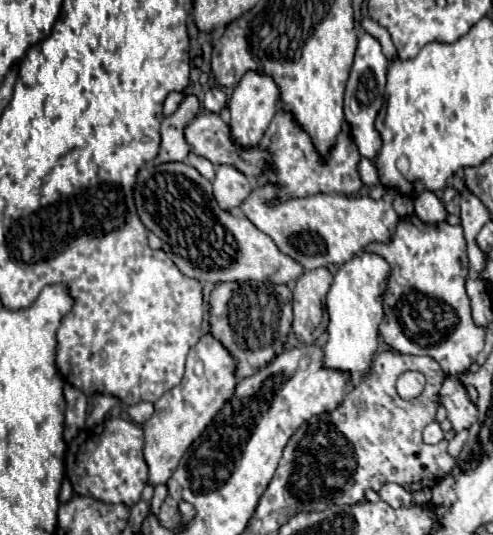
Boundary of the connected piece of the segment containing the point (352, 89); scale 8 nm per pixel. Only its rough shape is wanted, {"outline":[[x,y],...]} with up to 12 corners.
{"outline":[[361,34],[345,88],[345,120],[375,160],[389,60]]}

